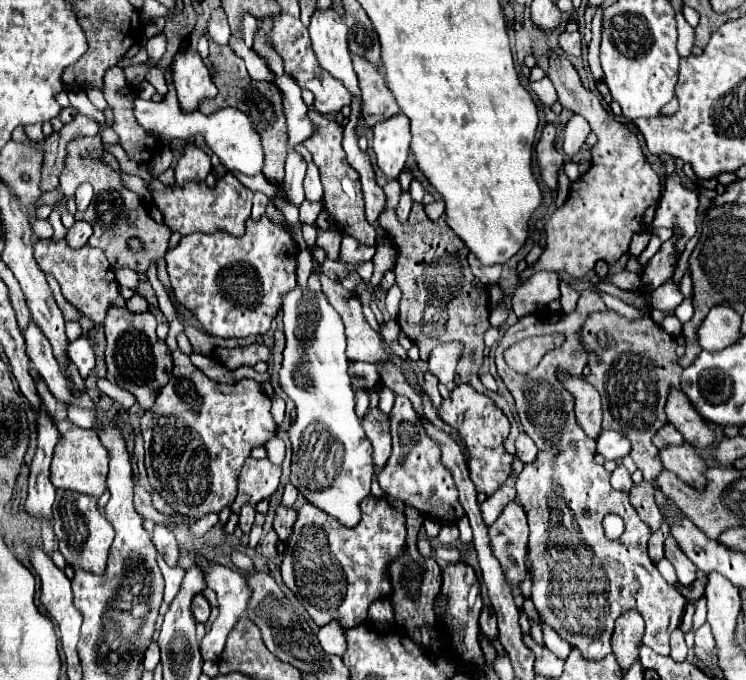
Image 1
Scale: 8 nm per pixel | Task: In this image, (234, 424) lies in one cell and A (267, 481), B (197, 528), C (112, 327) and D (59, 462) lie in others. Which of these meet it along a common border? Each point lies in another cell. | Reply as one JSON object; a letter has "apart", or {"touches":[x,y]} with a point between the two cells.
{"A":{"touches":[237,480]},"B":{"touches":[206,515]},"C":{"touches":[165,384]},"D":"apart"}

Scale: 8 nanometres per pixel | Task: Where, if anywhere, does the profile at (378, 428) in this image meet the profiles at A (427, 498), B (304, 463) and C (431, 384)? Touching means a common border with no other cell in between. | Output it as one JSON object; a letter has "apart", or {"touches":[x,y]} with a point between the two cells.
{"A":{"touches":[391,442]},"B":{"touches":[369,441]},"C":"apart"}

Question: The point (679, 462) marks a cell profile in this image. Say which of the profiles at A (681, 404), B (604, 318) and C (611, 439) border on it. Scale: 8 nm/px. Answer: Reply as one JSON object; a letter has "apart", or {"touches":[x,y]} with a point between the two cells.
{"A":{"touches":[691,444]},"B":{"touches":[659,459]},"C":"apart"}

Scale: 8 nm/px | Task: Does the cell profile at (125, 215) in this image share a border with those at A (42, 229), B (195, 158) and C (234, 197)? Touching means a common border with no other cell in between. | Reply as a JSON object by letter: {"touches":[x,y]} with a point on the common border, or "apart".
{"A":"apart","B":"apart","C":{"touches":[168,227]}}

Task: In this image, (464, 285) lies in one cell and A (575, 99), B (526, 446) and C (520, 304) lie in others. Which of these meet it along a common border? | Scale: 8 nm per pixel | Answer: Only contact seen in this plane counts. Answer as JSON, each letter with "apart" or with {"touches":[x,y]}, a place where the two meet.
{"A":"apart","B":{"touches":[514,441]},"C":"apart"}

